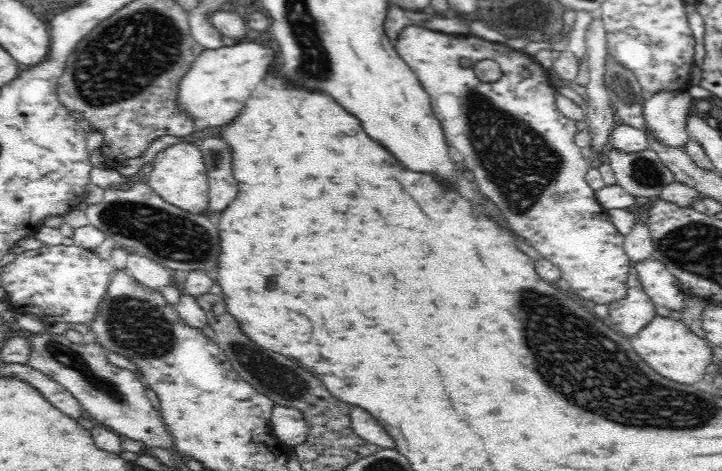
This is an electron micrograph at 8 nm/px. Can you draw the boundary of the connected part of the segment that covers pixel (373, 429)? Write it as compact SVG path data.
M352 406L349 415L353 432L367 442L367 445L376 445L381 449L395 448L392 436L388 436L386 430L368 412L364 412L364 409Z

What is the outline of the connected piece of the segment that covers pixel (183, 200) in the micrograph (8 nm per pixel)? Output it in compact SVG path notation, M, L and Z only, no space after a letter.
M184 142L166 148L156 154L152 163L152 170L144 182L165 203L191 214L200 214L209 208L208 175L205 172L204 159L195 144Z

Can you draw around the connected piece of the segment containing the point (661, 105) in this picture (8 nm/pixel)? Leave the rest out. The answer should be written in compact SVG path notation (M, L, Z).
M684 92L684 94L656 94L655 97L645 100L643 103L644 132L662 149L684 149L690 141L688 133L684 130L685 116L695 112L694 104L695 100L688 92Z

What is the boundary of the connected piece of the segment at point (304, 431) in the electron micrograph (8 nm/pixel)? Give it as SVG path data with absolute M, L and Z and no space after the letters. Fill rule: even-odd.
M275 403L270 410L270 418L273 435L286 448L302 445L311 432L303 412L286 403Z

